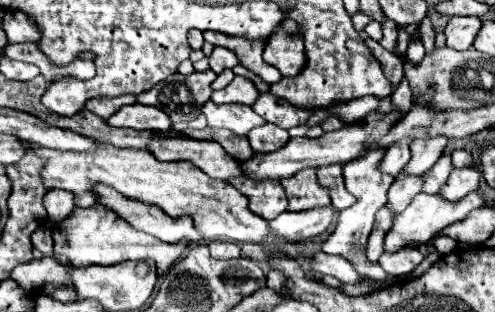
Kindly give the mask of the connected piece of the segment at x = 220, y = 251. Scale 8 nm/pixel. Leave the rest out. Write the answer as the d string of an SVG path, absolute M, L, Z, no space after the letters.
M210 243L210 253L214 259L234 259L240 257L240 247L236 243Z

